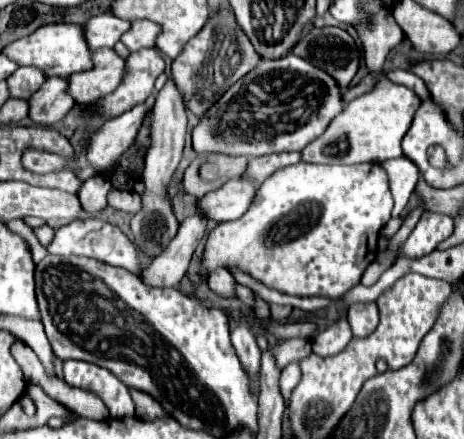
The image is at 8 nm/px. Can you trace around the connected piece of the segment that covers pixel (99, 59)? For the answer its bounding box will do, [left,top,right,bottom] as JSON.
[68,48,126,104]

